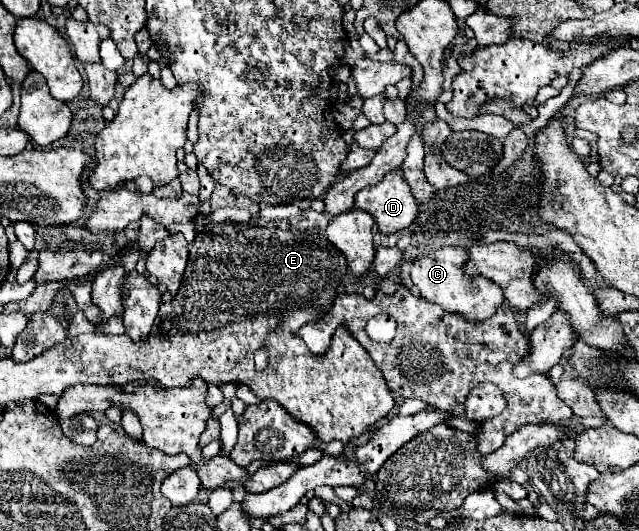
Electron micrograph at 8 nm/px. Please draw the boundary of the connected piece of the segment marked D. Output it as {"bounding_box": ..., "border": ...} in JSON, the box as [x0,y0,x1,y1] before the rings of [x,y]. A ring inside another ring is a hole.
{"bounding_box":[356,172,418,234],"border":[[[390,172],[376,186],[360,190],[356,194],[356,208],[372,214],[382,234],[406,230],[418,214],[410,186],[398,172]]]}

